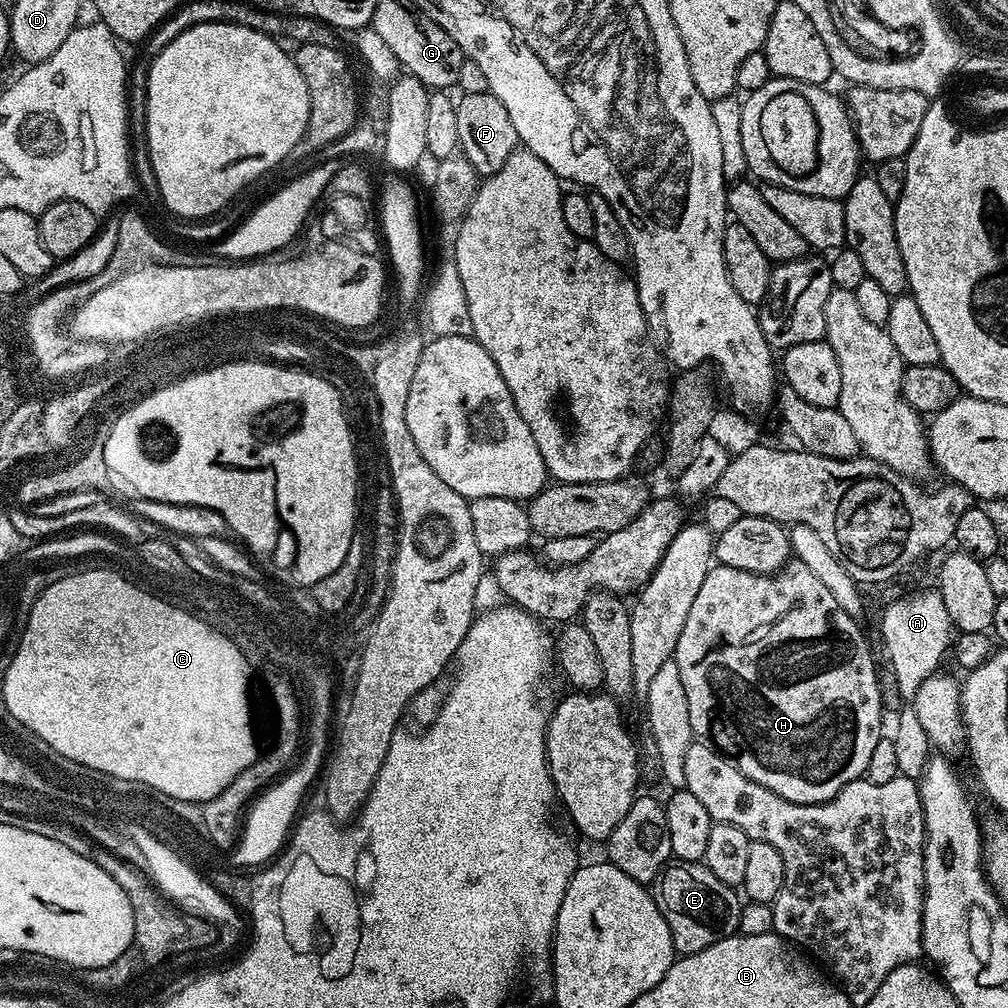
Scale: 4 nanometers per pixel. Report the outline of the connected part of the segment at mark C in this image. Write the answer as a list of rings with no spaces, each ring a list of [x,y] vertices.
[[[86,570],[70,575],[64,574],[53,579],[34,602],[20,632],[20,645],[4,672],[2,708],[18,718],[18,722],[29,727],[38,738],[49,743],[64,758],[73,759],[96,771],[120,772],[120,777],[142,783],[153,793],[170,798],[199,802],[209,800],[212,792],[221,792],[225,789],[225,784],[234,782],[238,764],[245,757],[252,756],[248,712],[244,712],[244,660],[236,656],[236,648],[232,648],[228,640],[220,640],[220,636],[216,636],[216,632],[208,632],[204,624],[188,620],[184,612],[175,612],[164,604],[156,604],[156,600],[136,592],[136,588],[128,588],[128,584],[124,584],[124,580],[116,580],[116,576],[104,576],[104,572]]]

